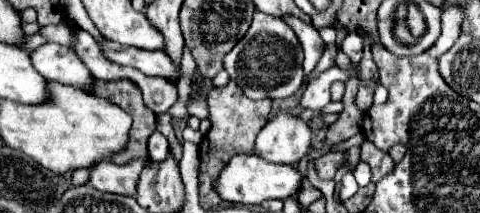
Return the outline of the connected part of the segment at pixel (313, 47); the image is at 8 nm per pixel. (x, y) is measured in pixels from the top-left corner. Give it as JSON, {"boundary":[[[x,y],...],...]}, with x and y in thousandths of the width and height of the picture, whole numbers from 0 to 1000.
{"boundary":[[[594,75],[590,85],[594,113],[619,160],[627,216],[631,216],[631,244],[635,244],[635,282],[631,282],[631,329],[635,329],[635,357],[644,357],[644,338],[660,310],[660,291],[669,282],[673,263],[673,235],[677,235],[677,207],[669,197],[669,169],[665,150],[648,122],[648,113],[635,113],[631,94],[615,85],[615,75]]]}

